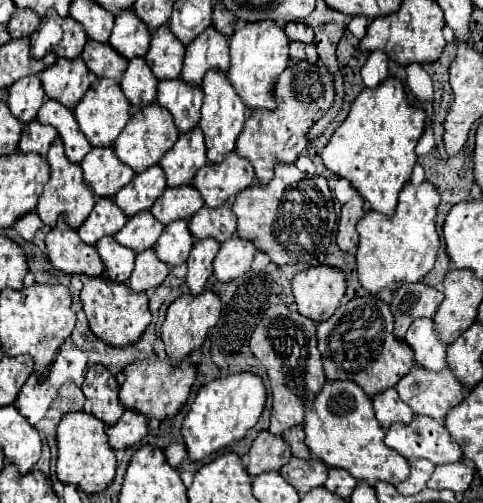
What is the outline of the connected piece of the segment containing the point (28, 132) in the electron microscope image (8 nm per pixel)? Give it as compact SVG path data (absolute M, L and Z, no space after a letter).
M32 119L30 123L24 125L22 137L20 137L20 153L40 153L42 157L46 157L50 143L54 141L54 137L58 135L58 131L52 125L44 125L38 119Z

